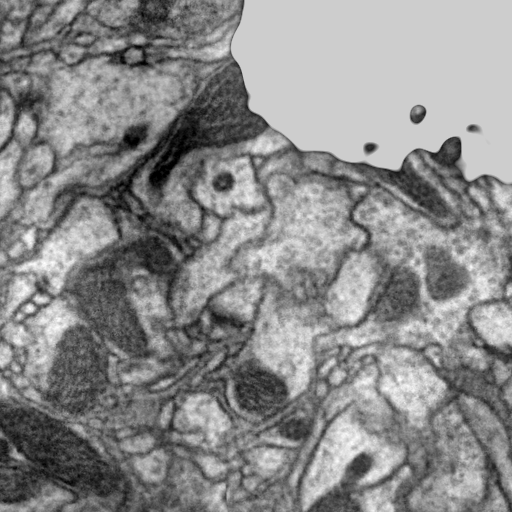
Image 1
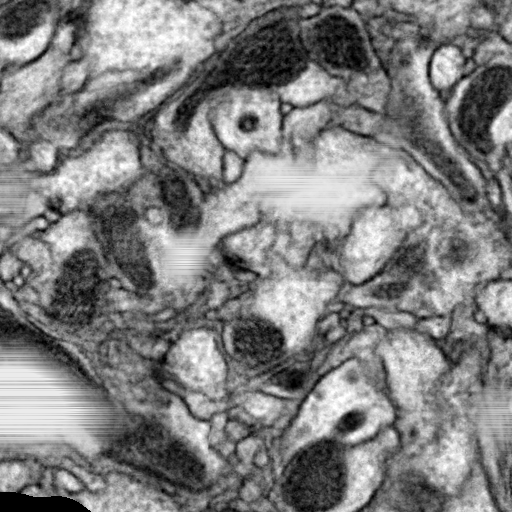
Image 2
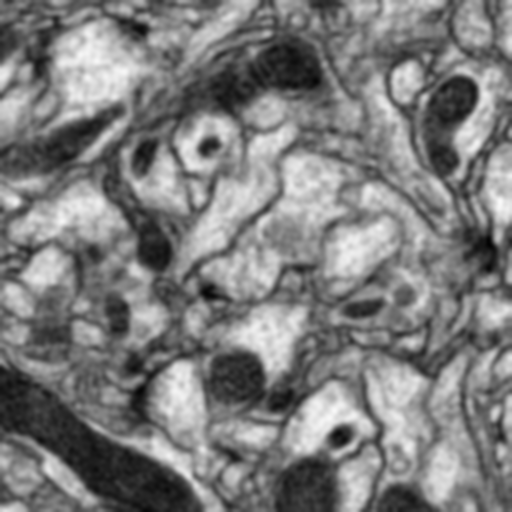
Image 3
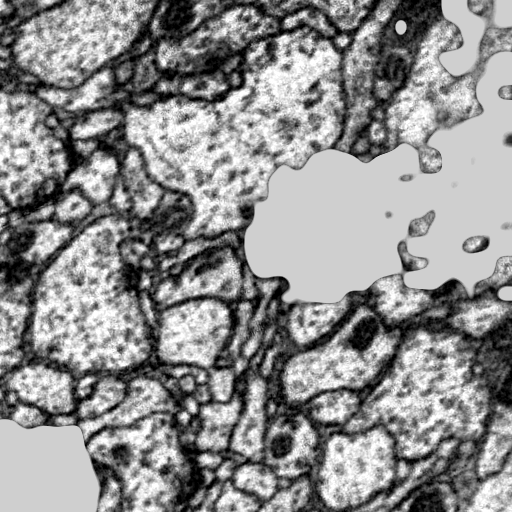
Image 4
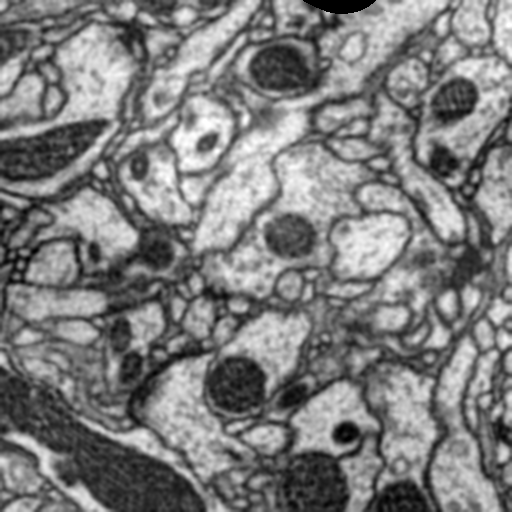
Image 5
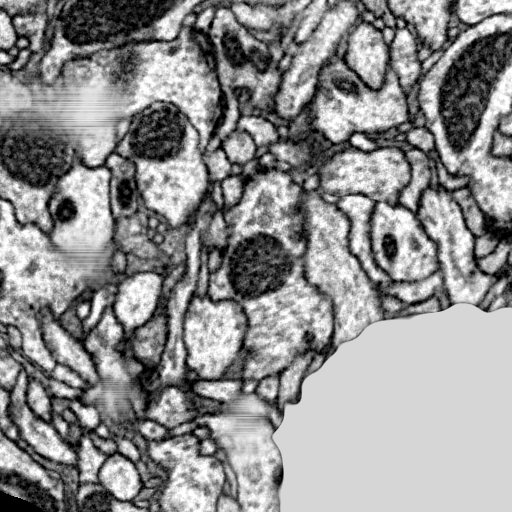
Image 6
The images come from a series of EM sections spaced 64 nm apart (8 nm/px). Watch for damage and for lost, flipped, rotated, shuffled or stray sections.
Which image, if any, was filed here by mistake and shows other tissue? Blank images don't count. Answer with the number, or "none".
4

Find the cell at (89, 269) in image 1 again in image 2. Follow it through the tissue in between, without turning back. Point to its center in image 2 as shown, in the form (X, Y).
(147, 258)

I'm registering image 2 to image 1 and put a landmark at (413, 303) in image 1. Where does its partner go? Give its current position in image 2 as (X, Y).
(420, 270)

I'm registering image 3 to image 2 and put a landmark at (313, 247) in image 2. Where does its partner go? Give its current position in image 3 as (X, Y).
(285, 270)

